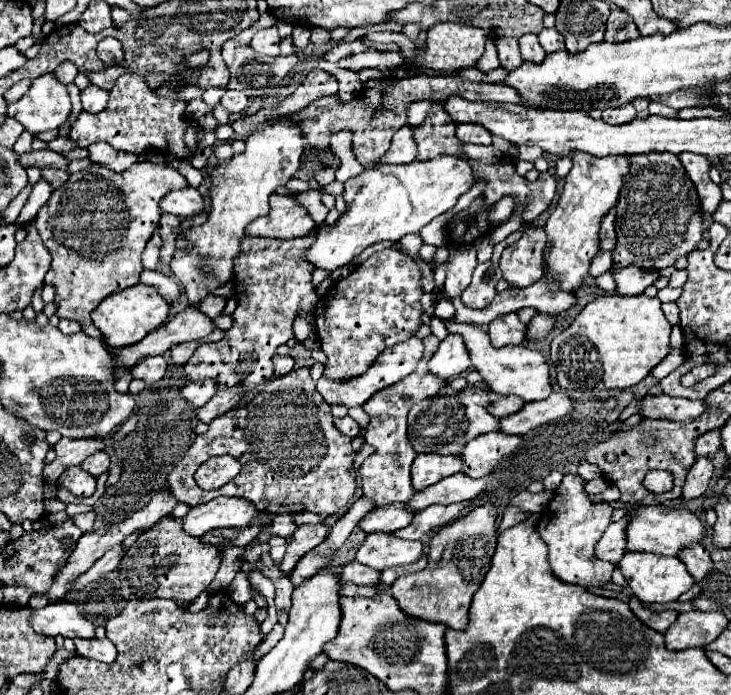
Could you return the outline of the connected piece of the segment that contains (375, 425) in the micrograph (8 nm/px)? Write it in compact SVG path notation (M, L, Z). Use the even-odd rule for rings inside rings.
M421 367L415 373L401 379L399 383L383 389L383 391L377 391L363 405L363 409L371 417L371 423L365 433L365 441L375 451L373 451L373 455L369 455L363 461L363 465L359 467L359 475L361 475L363 497L371 499L375 503L375 507L397 503L397 501L405 503L415 495L415 489L411 487L411 463L417 455L407 439L407 413L409 413L411 403L419 403L427 397L435 397L445 385L447 385L445 379L439 379L437 375L431 375L425 367Z

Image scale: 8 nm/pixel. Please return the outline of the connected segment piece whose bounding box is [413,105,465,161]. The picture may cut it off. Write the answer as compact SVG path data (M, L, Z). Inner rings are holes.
M443 105L433 107L429 117L413 127L415 141L419 145L417 159L433 159L437 155L463 155L461 141L455 137L455 123L443 109Z

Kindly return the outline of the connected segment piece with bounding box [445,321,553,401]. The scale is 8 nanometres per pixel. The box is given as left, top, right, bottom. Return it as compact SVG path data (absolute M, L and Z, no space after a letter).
M445 321L449 333L459 333L463 335L471 361L473 361L473 369L477 369L483 377L483 381L489 385L489 389L497 395L509 397L509 395L517 395L523 401L541 401L547 399L553 393L551 387L551 377L549 377L549 365L545 361L545 357L539 351L527 349L523 345L517 347L501 347L495 349L489 343L489 335L483 329L477 329L473 325L461 325L461 323L453 323L453 321Z

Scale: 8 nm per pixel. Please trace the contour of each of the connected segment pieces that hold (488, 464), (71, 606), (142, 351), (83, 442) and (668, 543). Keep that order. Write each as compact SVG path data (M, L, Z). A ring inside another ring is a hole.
M503 431L479 435L479 439L471 439L467 447L463 449L461 457L465 461L463 473L471 475L473 479L489 475L497 465L503 465L515 449L523 445L523 437L507 435Z
M55 601L49 603L43 609L35 609L31 617L31 625L37 633L49 635L49 637L83 637L83 639L93 639L95 637L95 625L85 619L75 603L69 601Z
M185 307L181 313L165 321L159 329L151 331L139 343L127 345L123 349L113 349L113 353L117 355L117 361L131 369L139 359L147 355L163 355L177 343L203 339L213 331L215 331L213 319L209 319L207 315L203 315L203 311L197 311L195 307Z
M63 437L55 445L55 459L44 466L45 482L54 484L54 479L57 479L67 467L79 465L85 457L89 457L91 453L101 451L101 449L105 449L105 445L99 439L67 439L67 437Z
M665 505L639 507L633 511L633 517L627 527L627 551L649 551L659 555L679 555L683 547L691 543L701 543L709 535L707 525L701 517L687 509L671 509Z

